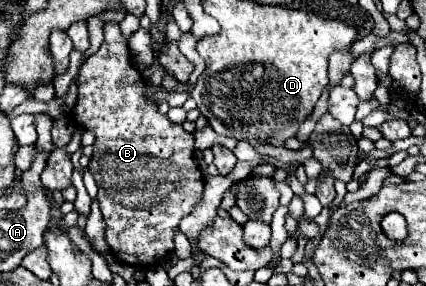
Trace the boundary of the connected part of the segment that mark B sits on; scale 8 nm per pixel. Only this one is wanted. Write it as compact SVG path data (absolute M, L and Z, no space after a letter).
M110 20L104 22L104 42L102 42L100 50L92 58L88 58L88 62L82 64L82 68L80 68L80 74L78 74L78 102L72 108L72 114L70 116L72 116L72 120L78 126L82 126L82 128L86 128L86 130L90 130L90 132L96 134L96 144L94 144L96 148L94 148L94 154L90 158L90 166L88 168L90 168L90 172L92 172L96 184L98 184L98 200L100 200L102 218L104 218L104 238L106 238L108 246L112 248L112 252L124 264L130 264L130 266L136 266L136 268L156 266L156 264L160 264L160 260L164 260L174 250L174 230L178 228L180 220L184 216L188 216L190 210L198 204L198 200L202 198L202 190L204 190L204 176L202 176L202 172L200 172L200 168L198 168L198 164L194 160L194 136L188 134L188 132L184 132L182 126L174 126L164 114L160 114L158 112L158 106L154 102L150 102L144 96L144 92L146 92L146 82L140 78L138 70L134 68L134 64L130 60L128 42L124 40L124 36L120 32L118 22L110 22Z

